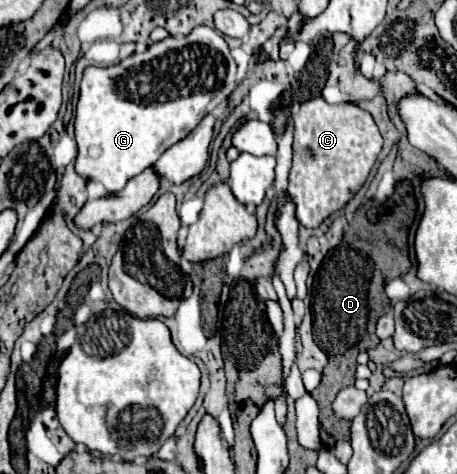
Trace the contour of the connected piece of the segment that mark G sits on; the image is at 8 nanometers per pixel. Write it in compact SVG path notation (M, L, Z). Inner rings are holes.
M195 28L183 38L169 36L155 42L143 54L131 54L123 62L109 68L87 68L81 80L81 96L75 108L75 138L79 144L79 156L75 170L105 186L107 192L119 192L125 184L153 166L159 156L183 140L211 110L213 96L225 84L225 98L237 86L237 64L229 54L229 46L223 36L213 28Z

